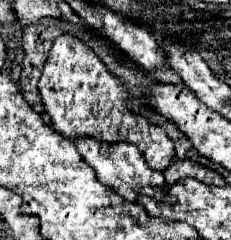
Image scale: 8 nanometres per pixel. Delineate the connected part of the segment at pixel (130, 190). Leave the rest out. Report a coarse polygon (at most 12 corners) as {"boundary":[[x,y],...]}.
{"boundary":[[74,140],[98,180],[118,196],[164,198],[164,176],[128,142]]}

